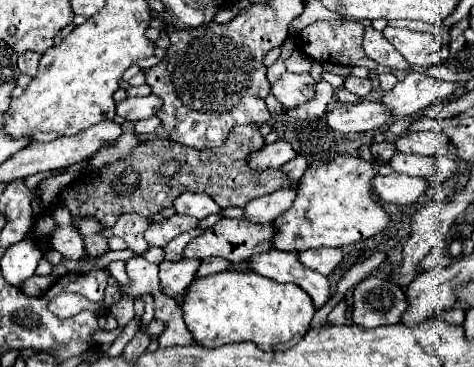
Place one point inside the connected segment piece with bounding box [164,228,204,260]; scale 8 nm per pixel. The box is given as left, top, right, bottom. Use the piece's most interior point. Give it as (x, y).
(173, 251)

